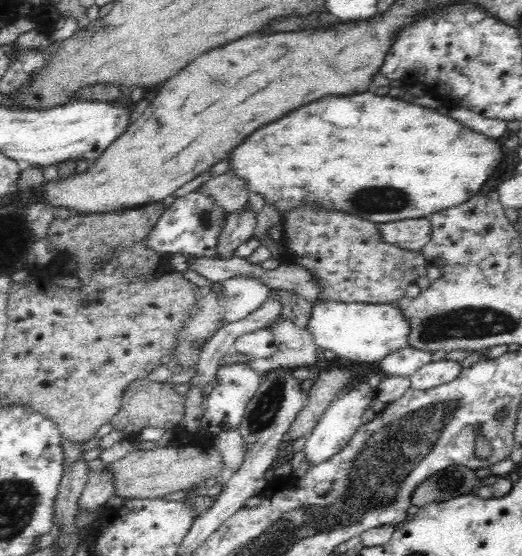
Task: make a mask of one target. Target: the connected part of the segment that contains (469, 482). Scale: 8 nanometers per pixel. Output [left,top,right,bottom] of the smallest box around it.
[411,465,482,509]

